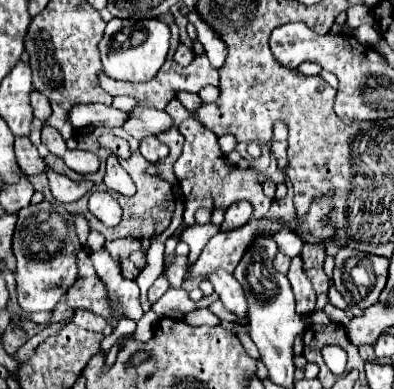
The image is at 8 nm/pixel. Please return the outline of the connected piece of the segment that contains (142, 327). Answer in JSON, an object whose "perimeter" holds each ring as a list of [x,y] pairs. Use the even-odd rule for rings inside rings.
{"perimeter":[[[153,310],[145,312],[143,318],[137,322],[137,328],[135,328],[133,338],[147,342],[147,340],[153,336],[153,330],[155,330],[155,326],[157,326],[157,320],[159,320],[159,316],[157,316]]]}

